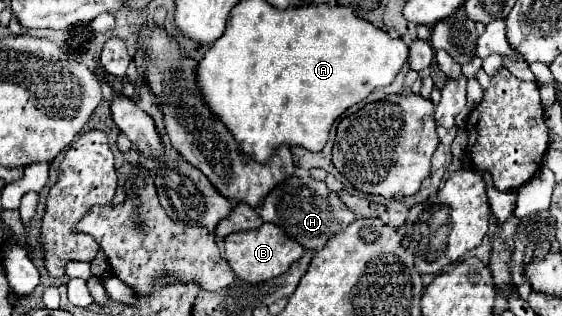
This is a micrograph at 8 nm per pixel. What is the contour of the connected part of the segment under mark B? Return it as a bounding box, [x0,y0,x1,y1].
[225,223,305,283]

